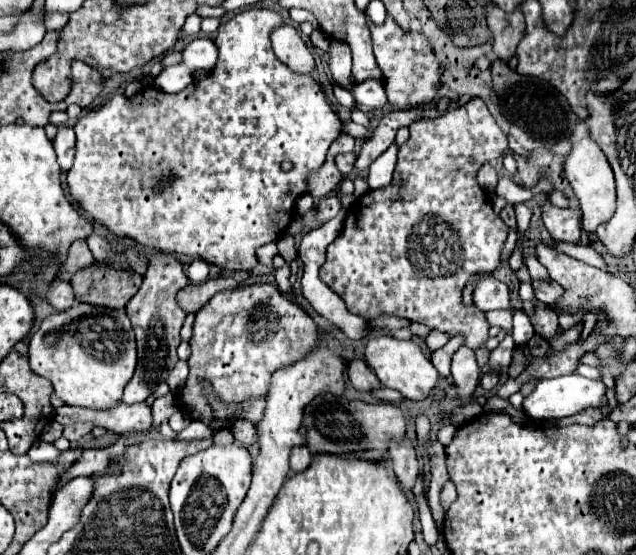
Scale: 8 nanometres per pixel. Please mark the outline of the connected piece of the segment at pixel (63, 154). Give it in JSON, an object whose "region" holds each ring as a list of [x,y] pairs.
{"region":[[[59,125],[53,145],[55,145],[57,161],[59,161],[61,169],[69,171],[73,165],[73,157],[75,157],[75,131],[67,125]]]}

